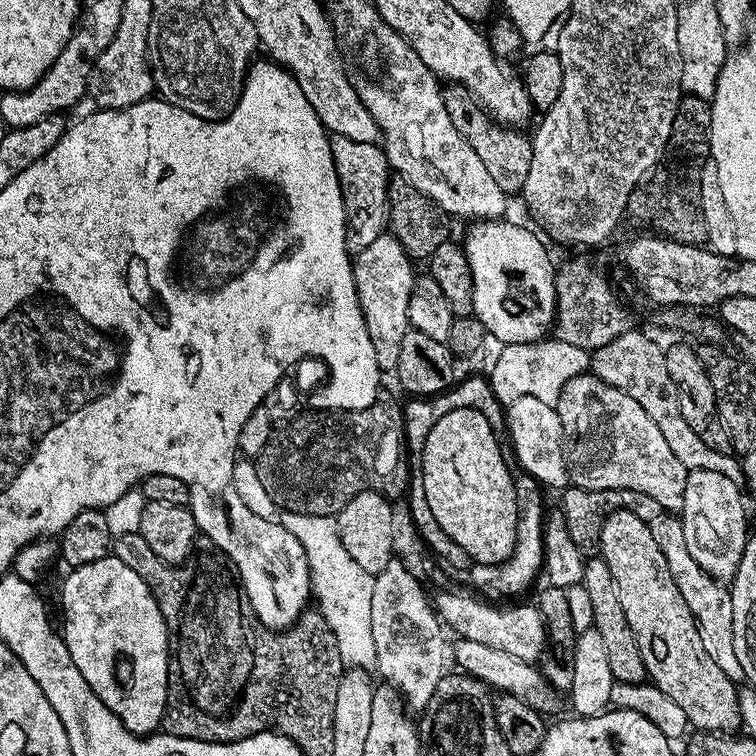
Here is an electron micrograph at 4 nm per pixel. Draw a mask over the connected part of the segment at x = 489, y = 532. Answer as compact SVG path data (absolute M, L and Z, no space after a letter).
M455 408L450 414L442 414L437 425L423 433L418 459L418 478L426 490L426 502L431 512L438 518L438 526L442 526L442 530L446 530L446 534L450 534L450 538L454 538L454 542L458 542L464 553L477 564L503 564L510 559L516 545L518 498L514 494L512 468L502 458L498 438L494 438L486 414L477 408Z

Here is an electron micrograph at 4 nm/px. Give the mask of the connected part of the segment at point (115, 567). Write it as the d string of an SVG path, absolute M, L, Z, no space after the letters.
M111 555L106 558L98 558L98 562L90 562L90 566L78 566L67 573L69 576L64 580L64 589L60 592L60 600L64 603L64 628L62 624L62 635L66 646L70 650L70 658L74 658L74 666L86 678L90 690L98 694L98 698L109 710L114 713L119 720L135 736L146 736L157 731L156 727L164 724L164 714L168 707L168 627L162 618L162 610L158 606L156 599L152 597L152 591L146 586L142 578L126 562L122 562L117 556Z

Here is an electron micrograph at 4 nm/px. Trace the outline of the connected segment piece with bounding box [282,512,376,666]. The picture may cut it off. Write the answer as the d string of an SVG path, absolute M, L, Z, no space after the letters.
M284 512L282 523L286 530L290 530L290 534L294 534L294 538L298 538L298 542L302 542L304 553L308 559L310 588L314 593L314 600L320 603L317 604L319 612L326 618L330 630L334 630L334 636L338 638L338 650L344 656L345 665L375 665L374 634L370 630L370 598L374 598L373 573L365 565L359 564L346 550L344 538L340 535L340 527L336 525L335 516L315 516L314 514Z

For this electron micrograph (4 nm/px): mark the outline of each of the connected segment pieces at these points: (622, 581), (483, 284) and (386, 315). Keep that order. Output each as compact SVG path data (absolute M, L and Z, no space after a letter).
M617 511L609 513L601 527L599 555L610 566L610 574L614 574L614 582L618 586L618 599L622 602L622 610L626 610L626 622L630 622L630 630L634 630L634 638L638 642L638 650L642 650L642 662L647 679L656 685L662 694L674 698L682 710L686 710L689 725L696 730L720 732L741 727L740 707L738 706L738 688L733 677L725 674L722 666L706 654L706 646L702 646L702 638L698 634L696 616L690 614L690 606L686 606L686 598L682 598L682 590L674 586L674 578L670 578L670 566L666 566L666 558L658 542L654 542L652 525L638 518L637 515Z
M499 219L476 222L468 232L468 241L463 241L464 253L468 256L474 278L474 315L482 322L485 333L501 345L534 343L549 335L556 319L556 268L544 249L544 244L528 228L516 224L500 224Z
M390 234L374 238L366 250L355 253L352 261L354 286L366 322L370 330L370 342L374 346L374 358L381 373L395 373L398 366L398 353L402 351L402 338L410 330L408 306L414 291L414 261L408 251Z

